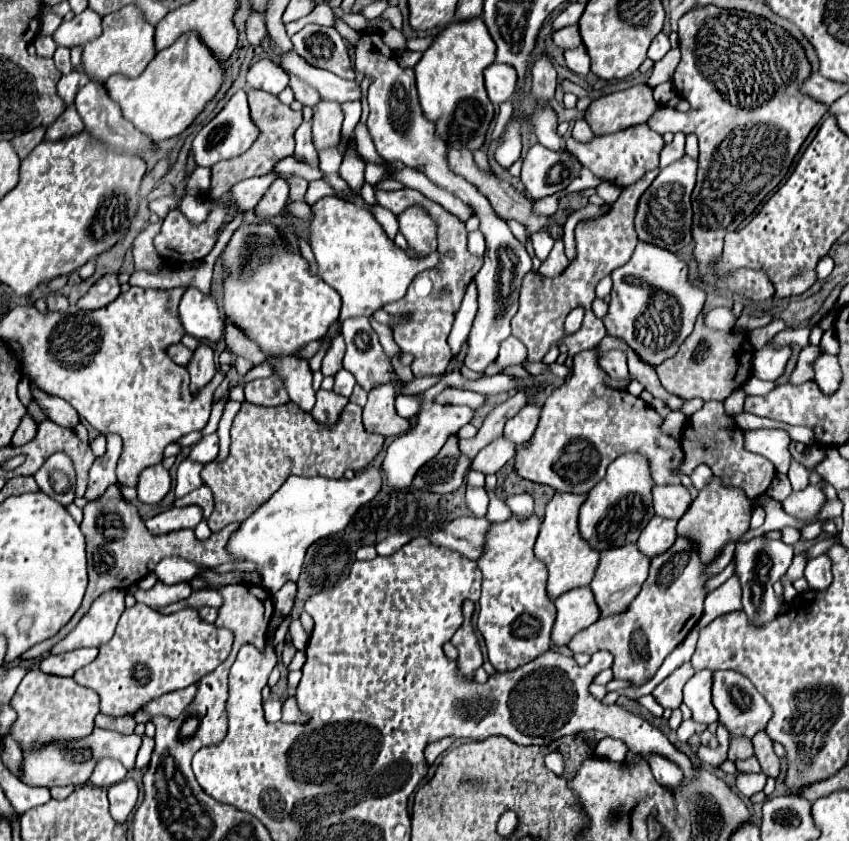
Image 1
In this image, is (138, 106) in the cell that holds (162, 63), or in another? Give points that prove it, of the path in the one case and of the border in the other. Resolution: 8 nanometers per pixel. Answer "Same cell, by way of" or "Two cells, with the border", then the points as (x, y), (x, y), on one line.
Same cell, by way of (159, 86)

